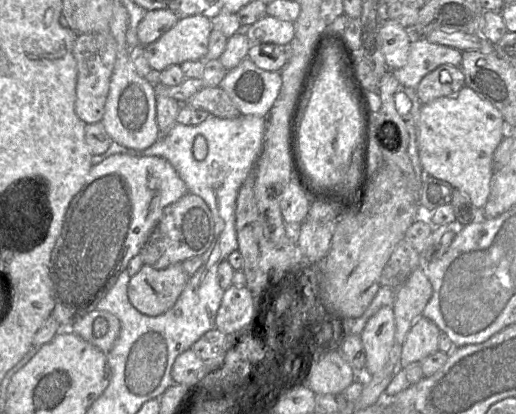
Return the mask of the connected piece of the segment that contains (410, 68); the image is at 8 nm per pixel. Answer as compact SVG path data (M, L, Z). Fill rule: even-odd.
M425 37L413 38L410 48L407 64L399 69L393 70L395 78L405 87L416 88L425 75L435 70L437 67L449 64L460 66L462 61L462 52L453 47L429 42Z

